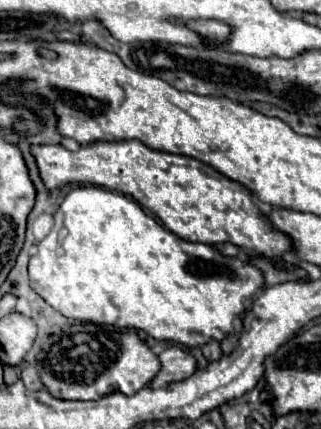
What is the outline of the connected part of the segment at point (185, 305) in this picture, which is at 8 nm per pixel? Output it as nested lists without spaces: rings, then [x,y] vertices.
[[[78,186],[72,188],[66,196],[64,202],[58,206],[56,214],[54,214],[54,228],[50,230],[50,234],[38,244],[38,254],[30,258],[28,262],[28,278],[30,278],[30,286],[32,290],[42,296],[52,308],[56,308],[60,314],[64,314],[66,318],[74,318],[74,320],[82,320],[82,322],[94,322],[94,324],[112,324],[116,328],[134,328],[134,330],[144,330],[146,334],[158,338],[158,340],[168,340],[168,342],[176,342],[182,346],[204,346],[210,340],[222,340],[226,334],[234,332],[234,320],[238,320],[244,312],[244,298],[252,298],[256,294],[262,292],[264,286],[264,276],[258,268],[254,268],[252,264],[248,264],[246,260],[240,258],[226,258],[222,256],[216,248],[208,246],[208,244],[194,244],[188,240],[178,238],[176,234],[172,234],[170,230],[166,230],[164,226],[160,226],[154,218],[146,216],[144,210],[132,200],[126,198],[124,194],[100,188],[100,186]]]

